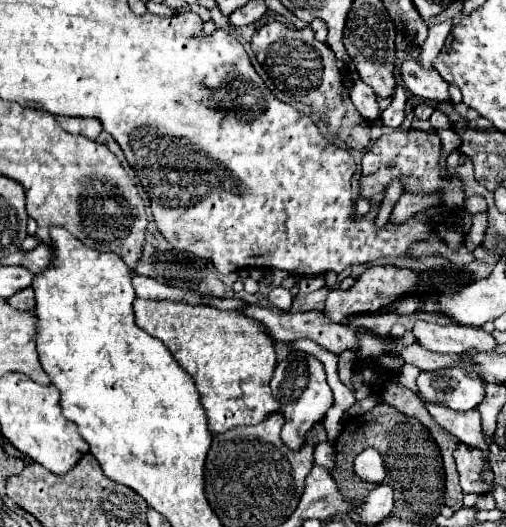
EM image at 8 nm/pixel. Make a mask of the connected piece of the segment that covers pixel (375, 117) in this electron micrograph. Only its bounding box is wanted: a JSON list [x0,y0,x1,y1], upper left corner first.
[351,82,381,122]

